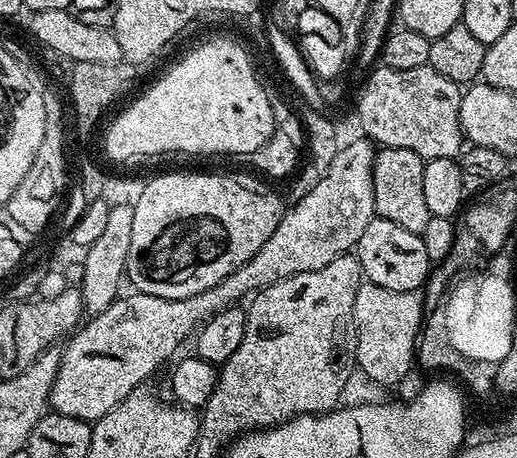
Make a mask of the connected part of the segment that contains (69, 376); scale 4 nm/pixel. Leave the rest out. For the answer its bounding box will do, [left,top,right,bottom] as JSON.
[49,136,375,424]

